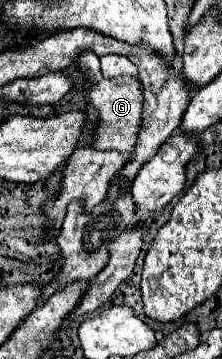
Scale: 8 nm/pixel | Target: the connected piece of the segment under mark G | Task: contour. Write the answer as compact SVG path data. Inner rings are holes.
M84 51L78 57L78 67L90 73L94 77L94 87L86 89L86 99L92 103L92 107L100 113L100 125L94 133L94 147L100 151L116 149L120 153L132 153L132 147L136 147L136 131L140 131L142 123L142 105L144 105L144 91L138 77L124 77L124 79L104 79L100 71L98 57L92 51Z

